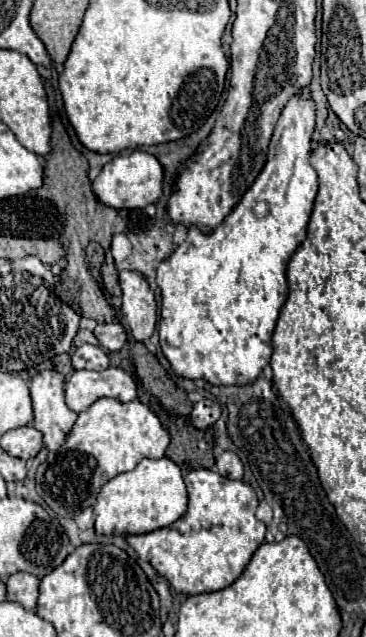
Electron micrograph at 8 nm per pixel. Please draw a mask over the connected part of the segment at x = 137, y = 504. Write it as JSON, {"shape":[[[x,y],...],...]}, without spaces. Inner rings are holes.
{"shape":[[[168,457],[162,459],[142,459],[134,471],[120,473],[110,479],[98,493],[94,513],[96,513],[96,533],[148,533],[160,527],[168,527],[186,513],[188,491],[180,467]]]}

